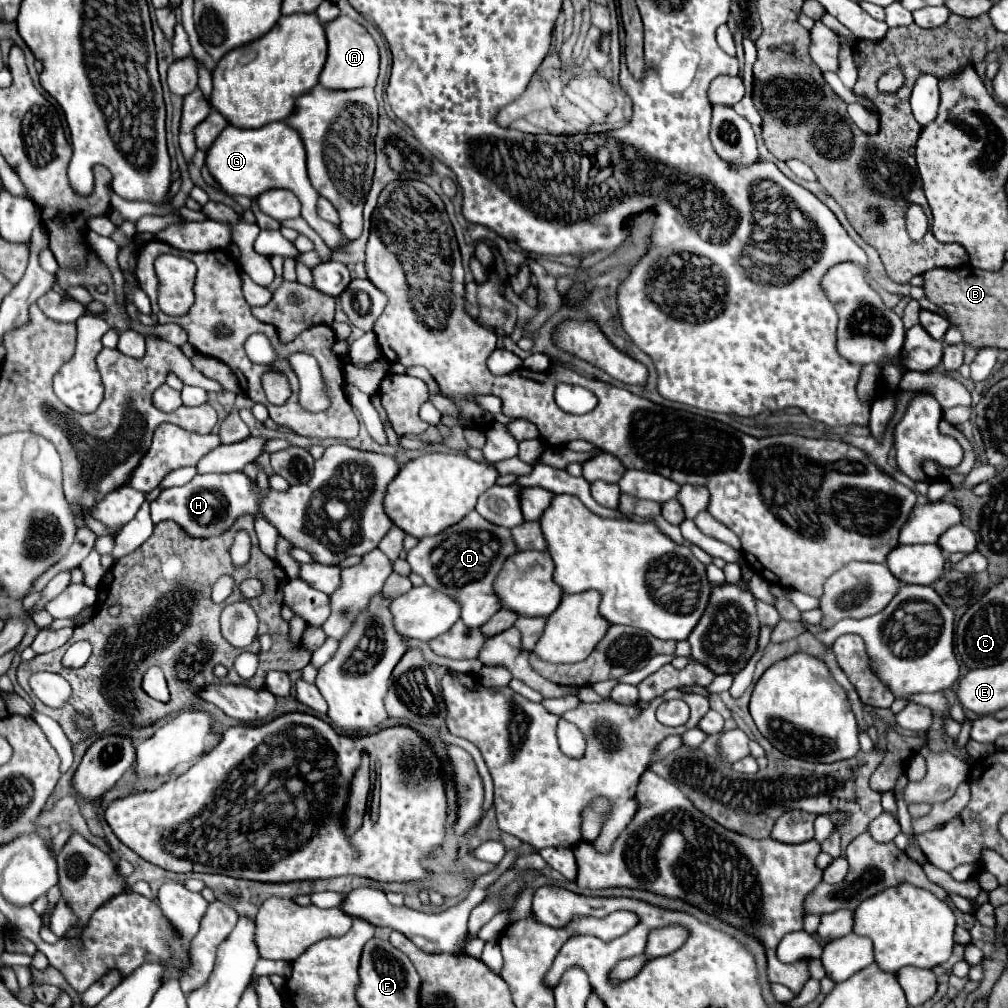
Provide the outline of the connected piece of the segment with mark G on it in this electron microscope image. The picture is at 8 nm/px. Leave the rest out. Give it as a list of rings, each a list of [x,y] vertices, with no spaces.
[[[271,122],[263,128],[237,128],[229,124],[207,150],[207,166],[213,178],[227,194],[257,198],[259,194],[273,188],[291,190],[303,204],[303,218],[323,238],[331,254],[345,250],[341,230],[335,224],[329,224],[317,216],[319,194],[315,192],[307,178],[305,148],[299,132],[291,128],[287,122]]]

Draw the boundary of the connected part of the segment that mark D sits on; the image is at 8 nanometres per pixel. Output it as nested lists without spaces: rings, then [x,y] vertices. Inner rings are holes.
[[[469,512],[461,522],[449,526],[441,534],[421,538],[419,544],[409,550],[407,562],[411,564],[413,572],[423,576],[427,586],[439,592],[447,592],[449,596],[459,600],[463,622],[471,628],[477,628],[501,610],[499,598],[493,590],[493,582],[503,562],[517,552],[519,550],[511,538],[509,528],[491,524],[477,512]]]

